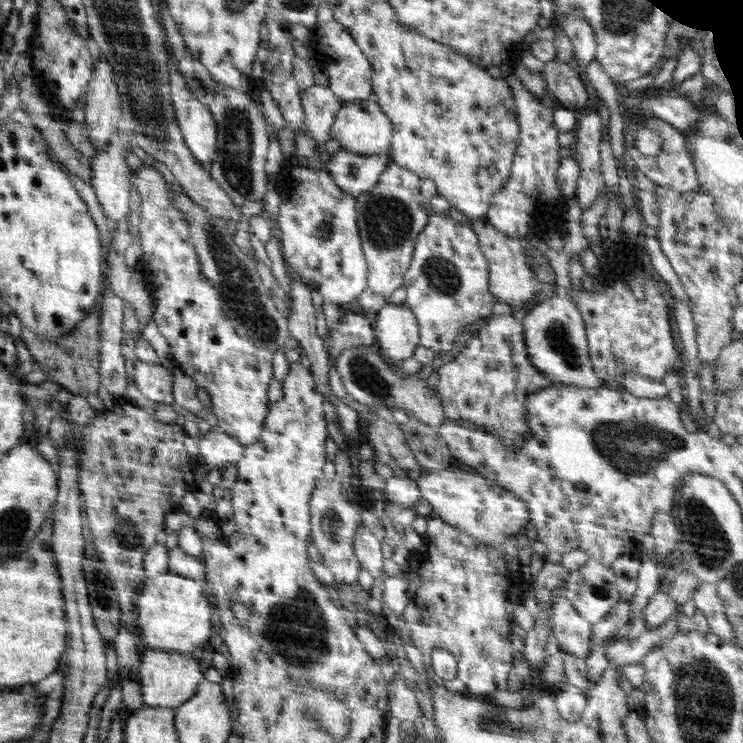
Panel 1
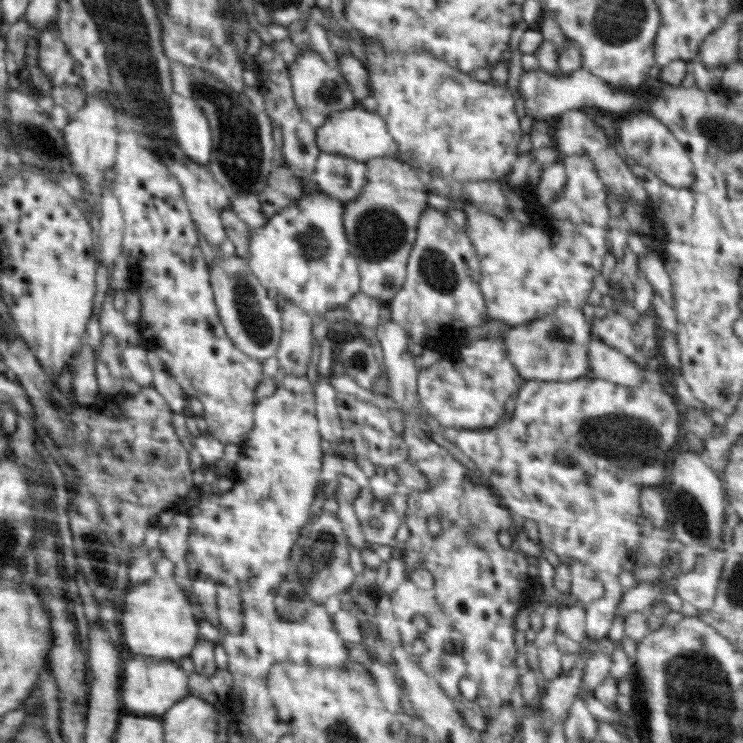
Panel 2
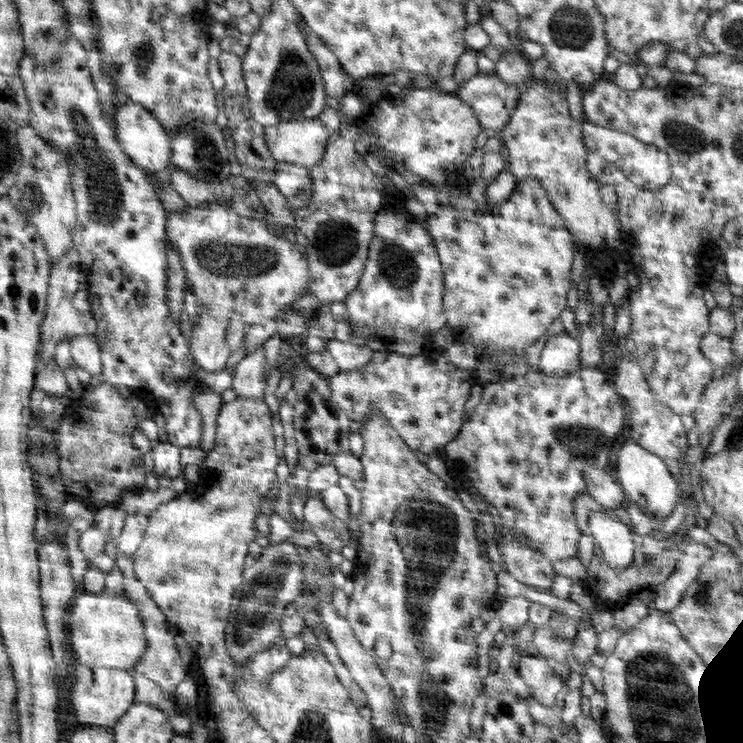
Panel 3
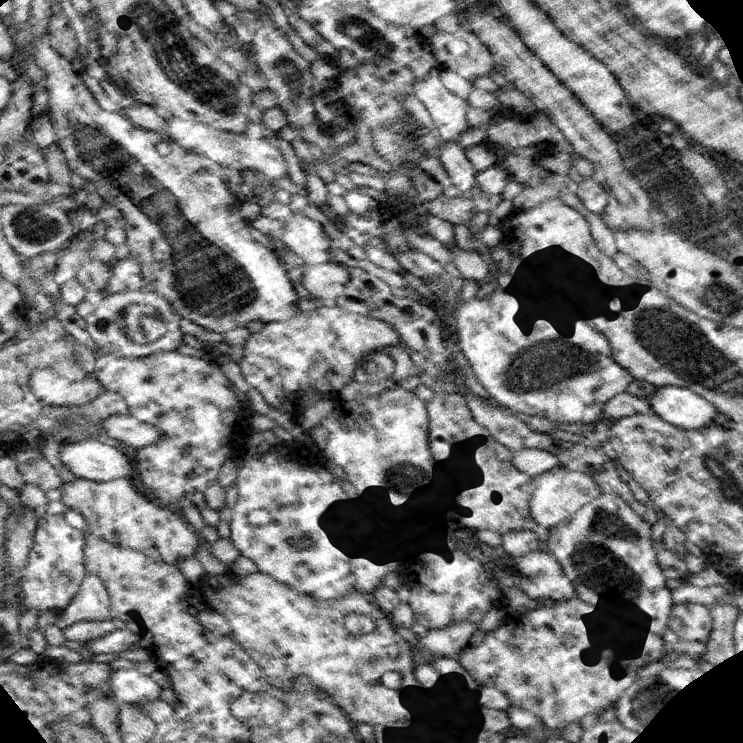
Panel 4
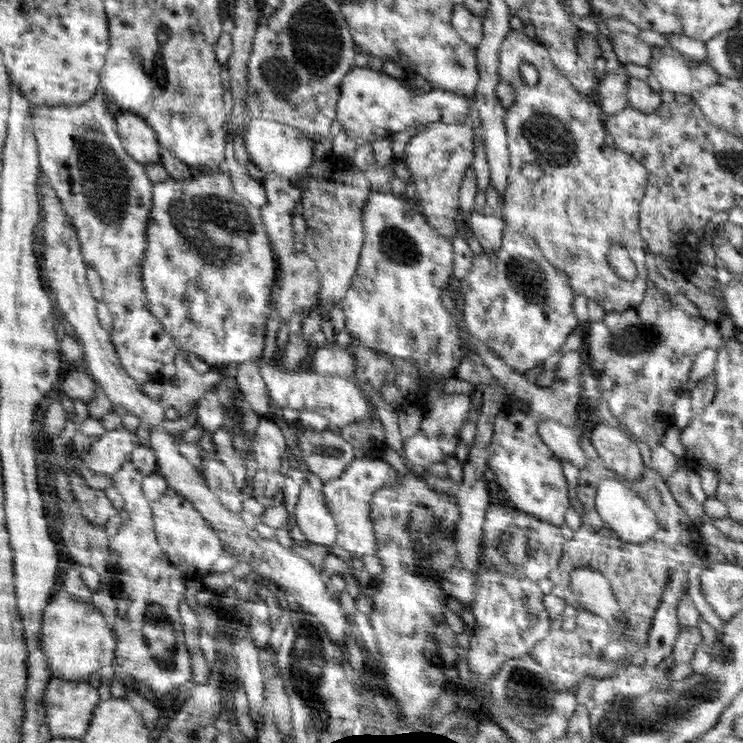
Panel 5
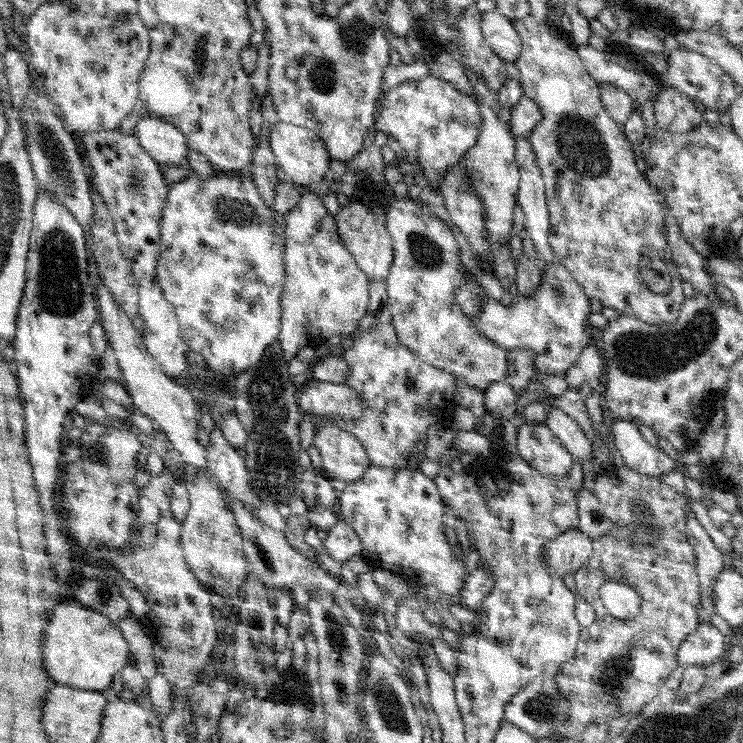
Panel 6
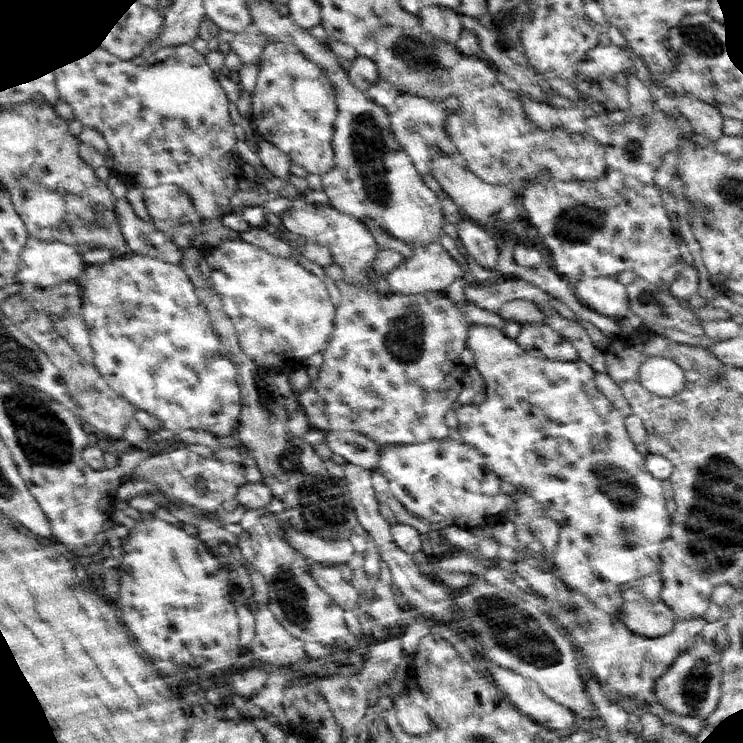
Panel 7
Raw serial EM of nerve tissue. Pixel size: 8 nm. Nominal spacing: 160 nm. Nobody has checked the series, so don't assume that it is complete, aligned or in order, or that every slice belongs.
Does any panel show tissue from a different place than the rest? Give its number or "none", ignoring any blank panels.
none

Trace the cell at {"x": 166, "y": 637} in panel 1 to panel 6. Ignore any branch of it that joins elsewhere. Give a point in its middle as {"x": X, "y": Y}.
{"x": 84, "y": 650}

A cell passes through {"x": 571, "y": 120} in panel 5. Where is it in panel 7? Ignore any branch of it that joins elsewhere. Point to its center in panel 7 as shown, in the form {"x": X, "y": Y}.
{"x": 492, "y": 132}

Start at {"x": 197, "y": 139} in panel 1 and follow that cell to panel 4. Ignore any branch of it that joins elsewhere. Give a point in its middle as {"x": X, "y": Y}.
{"x": 674, "y": 406}

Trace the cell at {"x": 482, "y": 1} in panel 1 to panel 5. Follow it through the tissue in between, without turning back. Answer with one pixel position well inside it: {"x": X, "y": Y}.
{"x": 404, "y": 20}

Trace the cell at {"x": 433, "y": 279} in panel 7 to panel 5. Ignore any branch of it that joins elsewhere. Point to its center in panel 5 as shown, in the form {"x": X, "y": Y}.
{"x": 516, "y": 302}

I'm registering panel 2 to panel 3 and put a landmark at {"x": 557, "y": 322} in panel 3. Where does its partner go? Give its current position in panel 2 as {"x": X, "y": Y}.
{"x": 594, "y": 320}

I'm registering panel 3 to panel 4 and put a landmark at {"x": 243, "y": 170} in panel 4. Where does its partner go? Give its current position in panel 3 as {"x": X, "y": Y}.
{"x": 330, "y": 597}

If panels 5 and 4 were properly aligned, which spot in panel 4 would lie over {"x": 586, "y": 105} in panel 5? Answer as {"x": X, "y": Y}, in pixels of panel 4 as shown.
{"x": 364, "y": 711}

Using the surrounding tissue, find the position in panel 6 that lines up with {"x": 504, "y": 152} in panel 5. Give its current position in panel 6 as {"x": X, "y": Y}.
{"x": 541, "y": 164}

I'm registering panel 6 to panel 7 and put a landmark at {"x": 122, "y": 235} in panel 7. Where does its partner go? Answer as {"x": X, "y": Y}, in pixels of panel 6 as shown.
{"x": 224, "y": 147}

